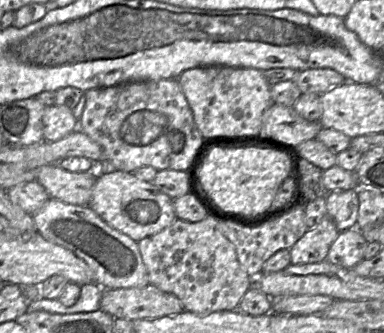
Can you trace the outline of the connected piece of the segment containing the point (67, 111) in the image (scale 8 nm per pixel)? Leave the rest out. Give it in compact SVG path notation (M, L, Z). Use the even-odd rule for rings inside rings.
M52 105L45 107L42 123L43 141L56 142L77 130L79 119L74 116L73 109Z

